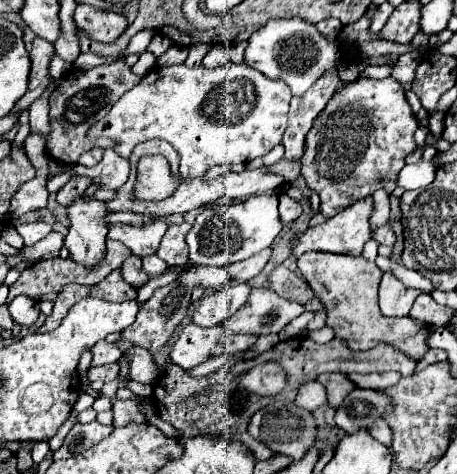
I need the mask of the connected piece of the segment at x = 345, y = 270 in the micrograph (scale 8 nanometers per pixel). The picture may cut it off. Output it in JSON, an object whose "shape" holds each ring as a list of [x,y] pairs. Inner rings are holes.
{"shape":[[[310,250],[298,256],[296,262],[304,280],[310,282],[312,290],[326,306],[326,324],[334,328],[336,338],[344,338],[352,350],[368,350],[378,342],[388,342],[398,350],[404,350],[416,362],[424,356],[424,352],[428,350],[428,326],[412,318],[388,318],[380,312],[378,284],[382,278],[382,270],[374,262],[368,262],[364,256],[328,254],[318,250]]]}

